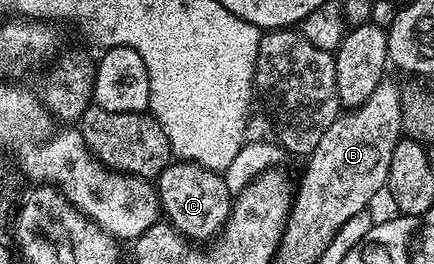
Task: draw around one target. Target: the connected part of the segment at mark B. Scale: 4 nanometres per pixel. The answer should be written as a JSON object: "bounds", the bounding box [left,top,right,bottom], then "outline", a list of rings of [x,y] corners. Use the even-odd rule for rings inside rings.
{"bounds":[294,78,403,228],"outline":[[[385,78],[362,106],[337,116],[307,157],[308,166],[294,196],[295,207],[304,211],[301,222],[315,225],[318,220],[319,226],[341,228],[350,218],[361,215],[367,209],[364,207],[379,192],[385,191],[390,158],[394,146],[402,138],[403,126],[402,91],[392,78]],[[316,216],[320,218],[316,220]]]}

